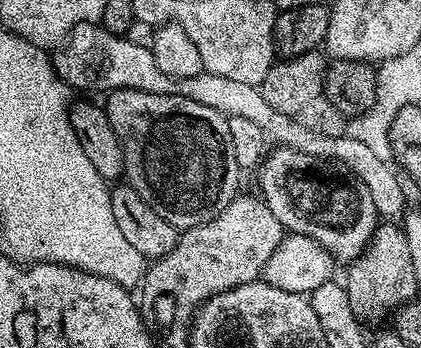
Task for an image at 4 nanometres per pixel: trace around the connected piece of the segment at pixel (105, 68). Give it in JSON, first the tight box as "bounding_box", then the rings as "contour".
{"bounding_box":[53,22,404,218],"contour":[[[92,22],[90,24],[78,24],[73,26],[70,36],[65,41],[63,53],[59,57],[54,57],[53,67],[60,77],[72,89],[78,90],[83,94],[95,94],[91,92],[100,92],[106,94],[116,92],[119,88],[128,88],[129,90],[145,90],[149,94],[178,94],[187,96],[193,102],[201,102],[205,106],[209,106],[213,110],[222,112],[224,116],[236,116],[237,118],[245,118],[254,122],[256,126],[261,126],[264,141],[270,142],[272,145],[292,148],[298,152],[305,154],[313,154],[314,156],[322,156],[325,160],[334,160],[349,169],[355,177],[365,186],[365,190],[369,190],[369,195],[373,197],[373,206],[375,211],[383,218],[399,218],[404,215],[403,208],[403,184],[400,173],[388,161],[375,157],[373,150],[368,150],[361,142],[357,142],[357,138],[346,134],[340,136],[331,136],[330,131],[318,130],[314,132],[314,127],[308,126],[306,123],[300,122],[298,119],[285,115],[274,103],[270,104],[265,97],[259,93],[260,89],[254,84],[246,84],[245,82],[232,82],[229,78],[221,78],[212,72],[200,72],[198,76],[191,77],[190,80],[176,80],[173,76],[166,76],[157,67],[157,58],[153,58],[150,48],[145,46],[137,46],[127,36],[118,36],[109,30],[103,28],[102,23]]]}

